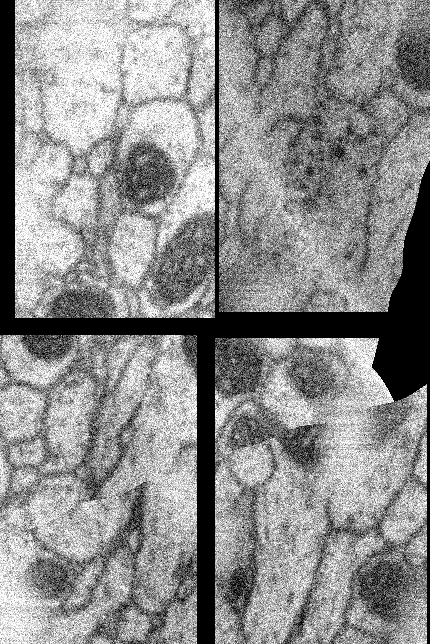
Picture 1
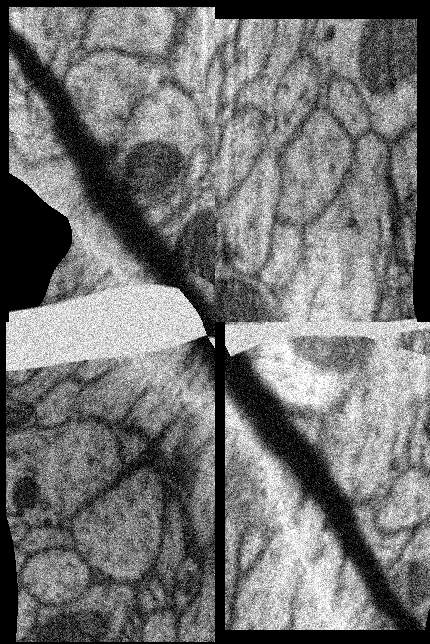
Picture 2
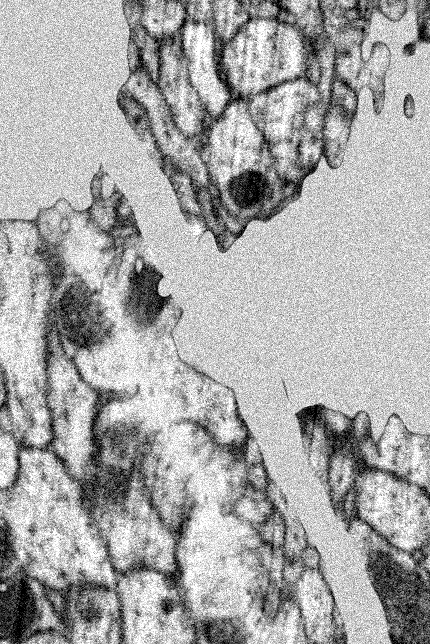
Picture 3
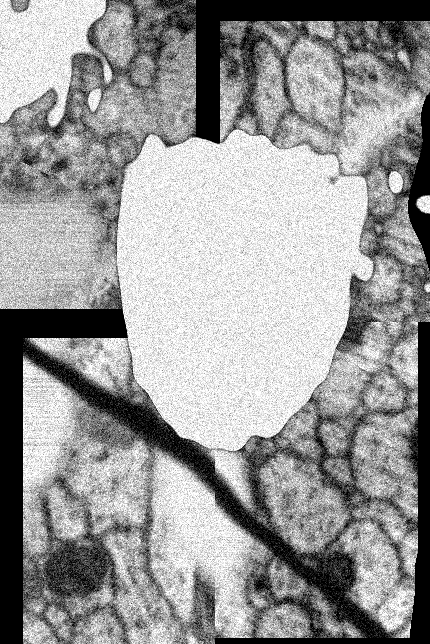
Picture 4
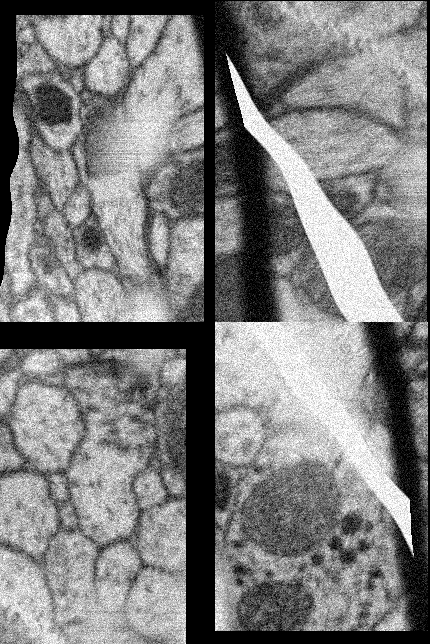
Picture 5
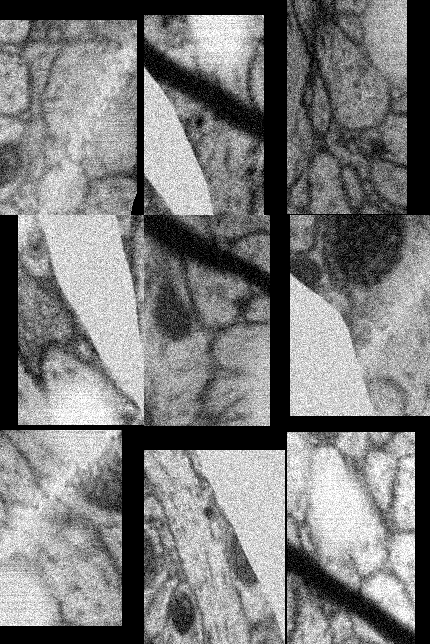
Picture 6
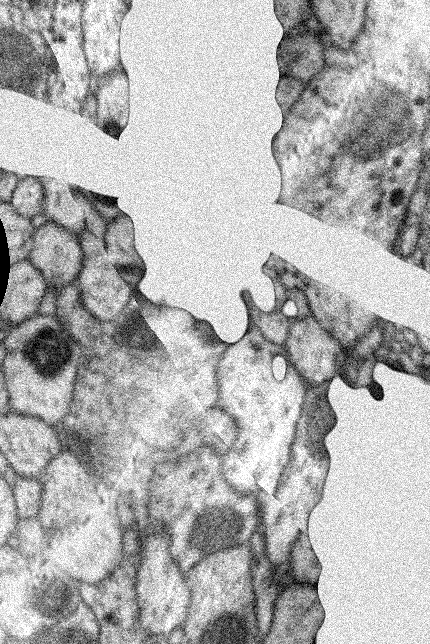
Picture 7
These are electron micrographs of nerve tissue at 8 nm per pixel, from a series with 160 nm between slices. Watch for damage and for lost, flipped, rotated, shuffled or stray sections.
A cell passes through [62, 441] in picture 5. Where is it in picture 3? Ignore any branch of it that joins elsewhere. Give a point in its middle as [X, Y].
[265, 52]

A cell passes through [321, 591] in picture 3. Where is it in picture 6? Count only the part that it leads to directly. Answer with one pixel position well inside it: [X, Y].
[328, 204]

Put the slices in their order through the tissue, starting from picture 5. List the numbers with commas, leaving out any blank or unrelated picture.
5, 7, 4, 1, 6, 2, 3

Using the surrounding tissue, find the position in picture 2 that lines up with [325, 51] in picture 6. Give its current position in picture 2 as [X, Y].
[160, 500]

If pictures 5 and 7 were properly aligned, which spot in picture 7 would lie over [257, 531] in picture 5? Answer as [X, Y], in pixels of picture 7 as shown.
[402, 138]

